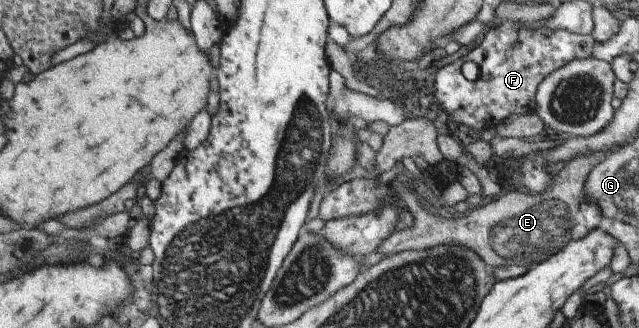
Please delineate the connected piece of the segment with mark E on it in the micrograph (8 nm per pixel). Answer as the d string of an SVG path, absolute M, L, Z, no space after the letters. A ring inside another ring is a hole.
M615 145L607 151L573 157L556 168L555 175L547 183L547 191L543 193L525 195L506 189L496 198L473 207L467 215L453 219L444 219L428 213L419 205L419 196L414 191L409 191L403 183L397 183L394 177L389 186L413 215L413 223L409 229L392 231L379 243L376 252L382 254L382 257L389 257L403 250L421 250L439 244L455 243L475 251L489 269L510 265L532 267L559 251L571 240L569 231L579 219L579 202L582 199L585 179L599 161L605 161L607 155L615 153L620 147L623 145Z

